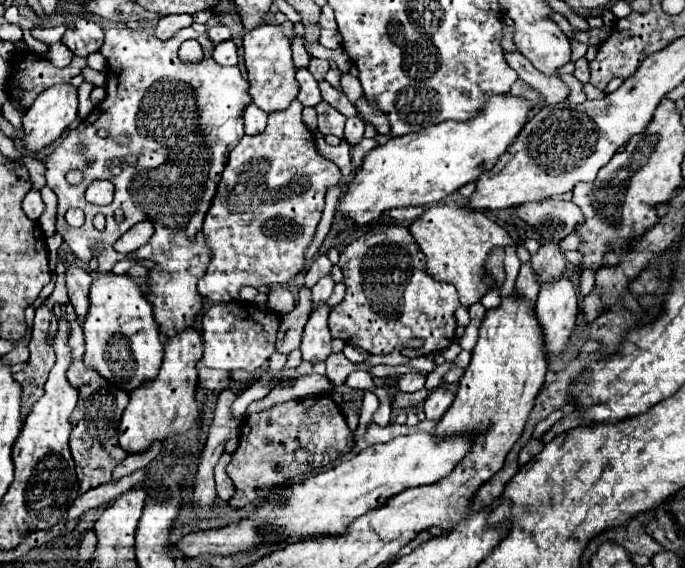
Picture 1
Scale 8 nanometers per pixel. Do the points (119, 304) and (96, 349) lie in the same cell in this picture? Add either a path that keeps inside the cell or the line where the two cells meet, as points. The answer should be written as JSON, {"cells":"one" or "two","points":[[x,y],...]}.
{"cells":"one","points":[[105,325]]}

